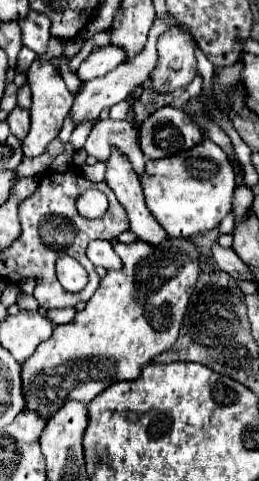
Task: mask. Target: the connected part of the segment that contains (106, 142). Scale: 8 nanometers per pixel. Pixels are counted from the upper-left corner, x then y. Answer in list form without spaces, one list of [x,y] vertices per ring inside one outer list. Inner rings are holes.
[[[98,120],[84,144],[88,156],[94,156],[98,162],[104,164],[108,162],[114,148],[130,160],[132,170],[138,174],[138,178],[142,178],[146,158],[138,146],[138,134],[130,120]]]

